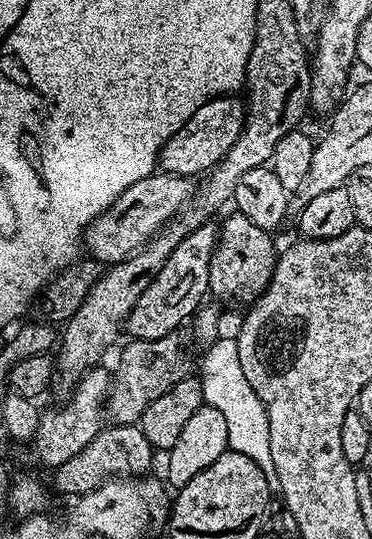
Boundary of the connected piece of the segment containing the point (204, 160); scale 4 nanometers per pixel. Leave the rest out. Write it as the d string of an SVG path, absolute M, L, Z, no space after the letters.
M236 97L209 99L160 151L159 170L170 175L189 177L197 177L196 175L200 174L203 176L211 171L213 165L222 161L226 153L230 153L230 145L234 145L234 141L238 141L238 137L244 132L245 114L245 104L241 100L239 103Z

